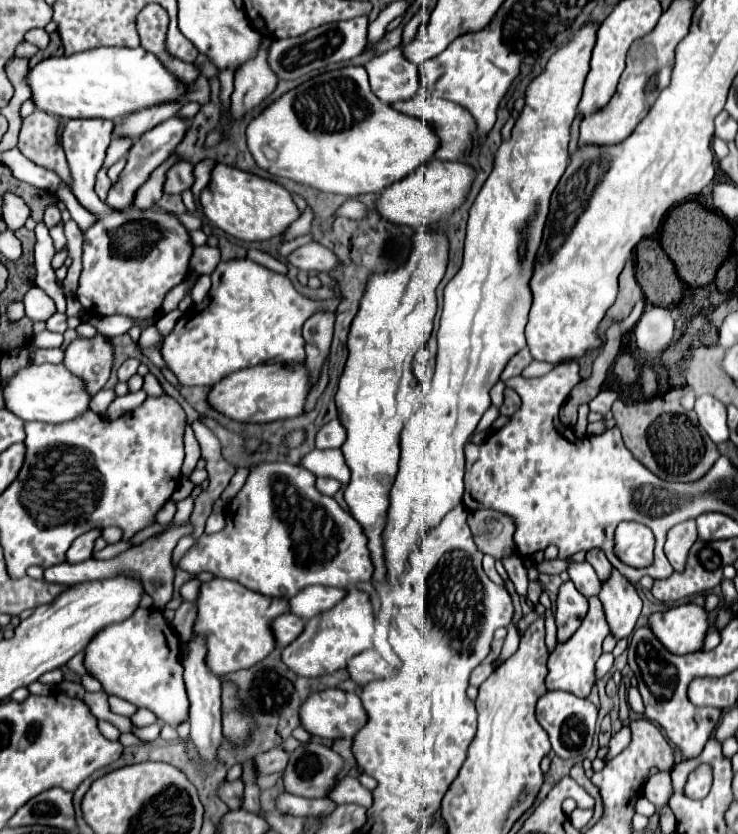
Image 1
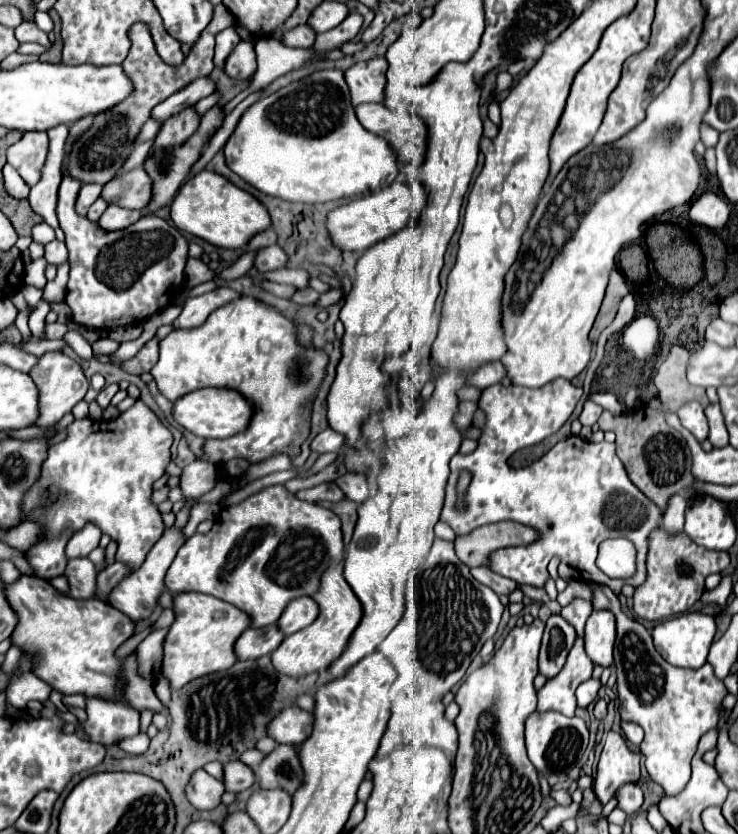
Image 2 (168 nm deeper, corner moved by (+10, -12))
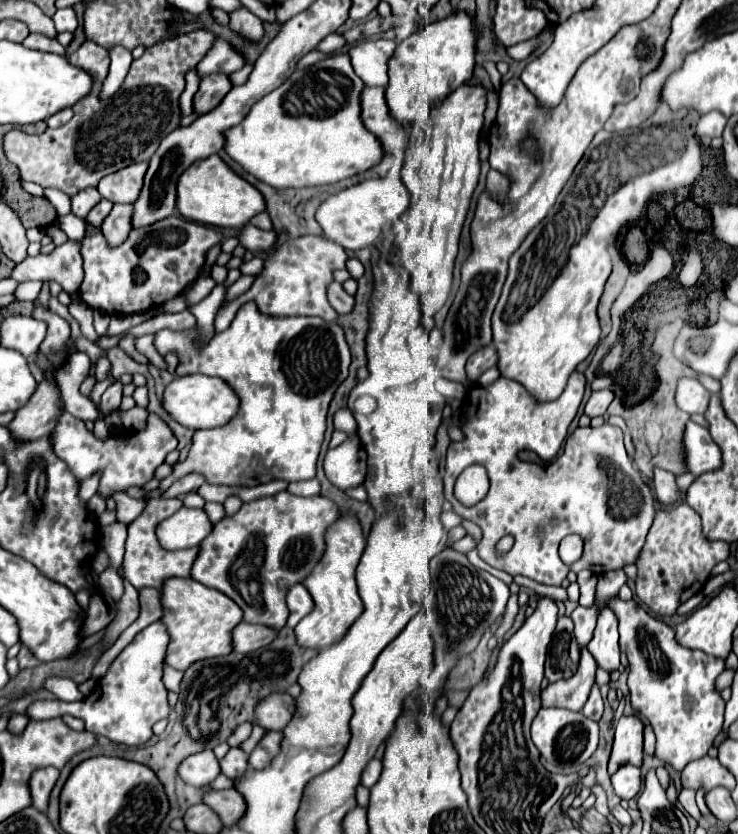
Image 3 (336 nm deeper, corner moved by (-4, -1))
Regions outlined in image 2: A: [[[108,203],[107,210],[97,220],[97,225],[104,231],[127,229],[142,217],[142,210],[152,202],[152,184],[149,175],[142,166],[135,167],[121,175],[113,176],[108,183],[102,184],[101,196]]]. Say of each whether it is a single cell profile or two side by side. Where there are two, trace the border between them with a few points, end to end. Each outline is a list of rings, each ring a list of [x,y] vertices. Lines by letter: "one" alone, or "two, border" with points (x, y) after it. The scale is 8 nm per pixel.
A: two, border (108, 205), (114, 204), (128, 209), (137, 209), (140, 212)

